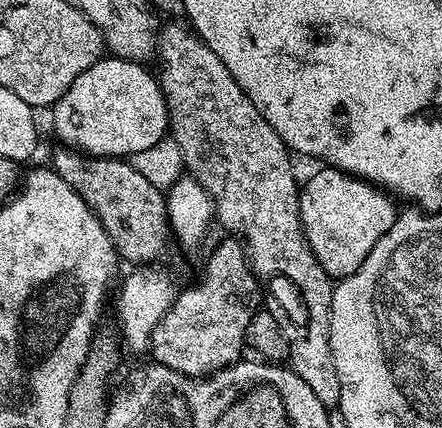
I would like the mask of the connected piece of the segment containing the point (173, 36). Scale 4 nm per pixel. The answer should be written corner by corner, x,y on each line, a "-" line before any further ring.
186,23
162,25
159,33
158,59
163,59
163,73
157,79
163,86
163,95
167,98
169,132
174,143
180,147
186,171
197,181
213,201
213,212
232,237
245,245
245,251
252,268
260,277
272,280
279,288
292,288
303,303
304,316
295,324
295,336
290,337
291,355
289,366
305,383
313,389
313,394
329,410
338,405
341,398
341,382
337,378
335,363
331,357
331,303
333,302
332,277
317,262
315,249
303,233
303,223
299,217
299,194
301,184
295,181
295,172
291,169
292,153
287,143
277,134
273,126
253,106
242,88
225,70
225,62
209,50
209,46
196,36

